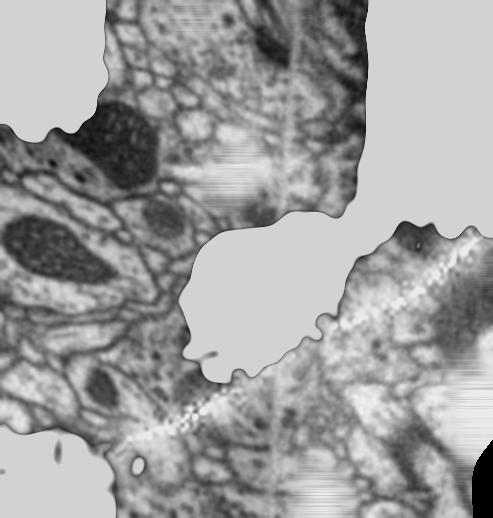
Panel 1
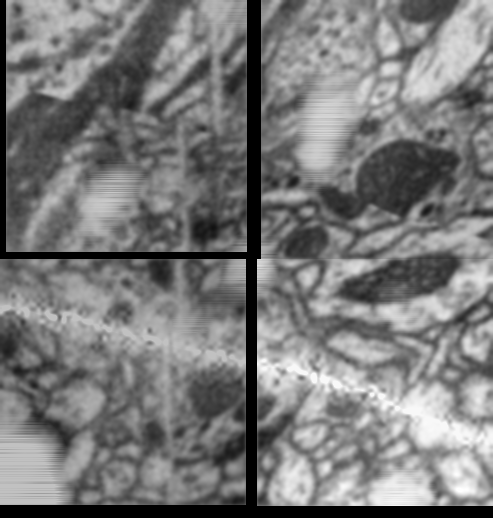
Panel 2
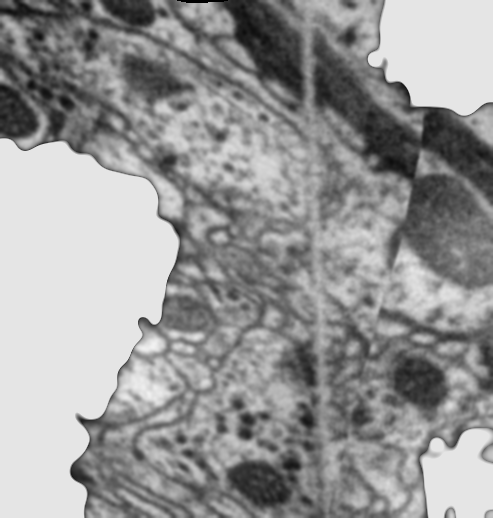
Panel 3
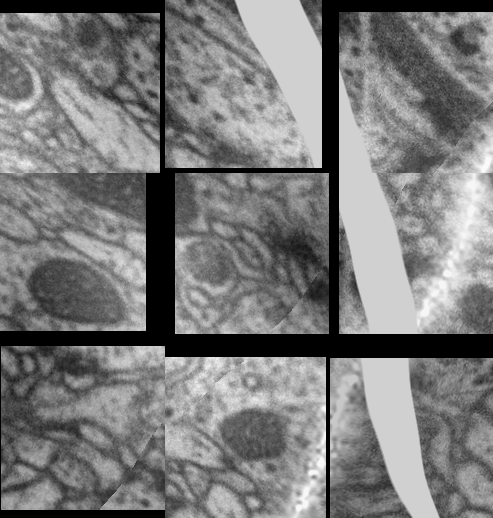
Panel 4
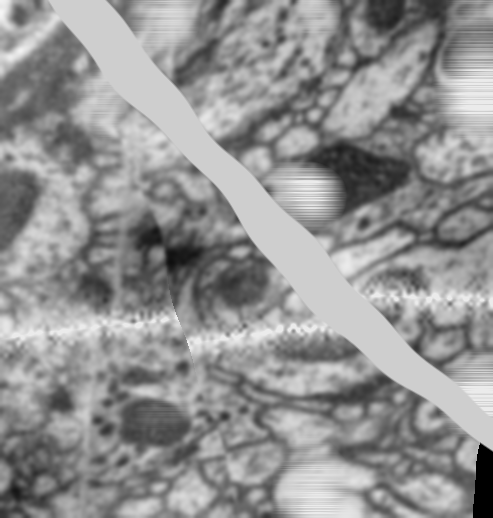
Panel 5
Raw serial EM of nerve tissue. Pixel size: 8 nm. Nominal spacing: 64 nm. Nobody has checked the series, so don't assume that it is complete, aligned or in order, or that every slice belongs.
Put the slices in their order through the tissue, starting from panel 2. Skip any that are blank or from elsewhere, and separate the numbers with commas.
2, 1, 5, 4, 3

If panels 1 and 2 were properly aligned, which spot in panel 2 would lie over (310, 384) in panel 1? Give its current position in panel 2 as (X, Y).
(136, 397)

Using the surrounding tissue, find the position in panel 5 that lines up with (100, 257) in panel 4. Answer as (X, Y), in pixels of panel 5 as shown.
(368, 261)

